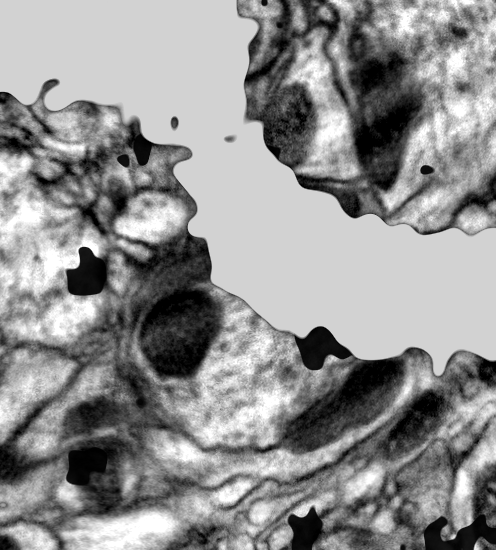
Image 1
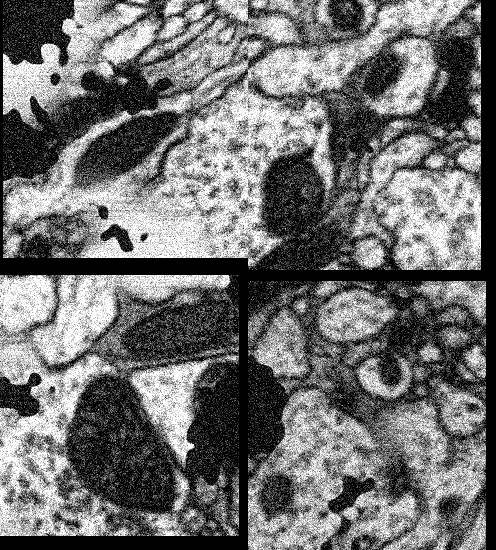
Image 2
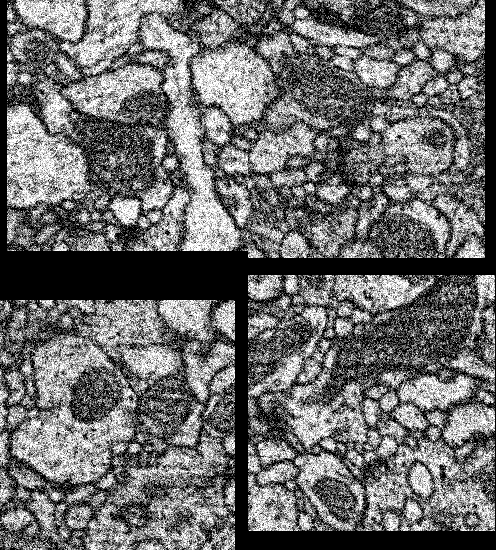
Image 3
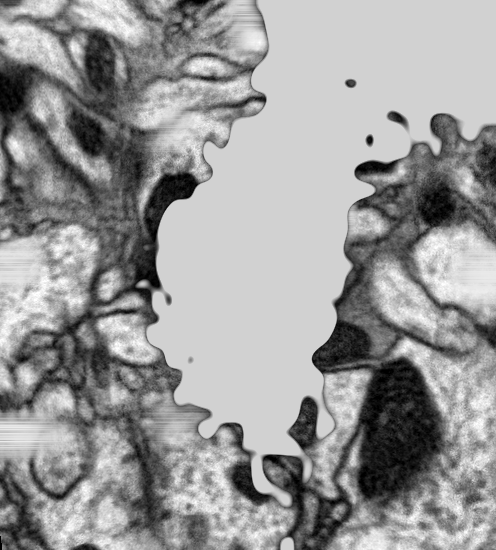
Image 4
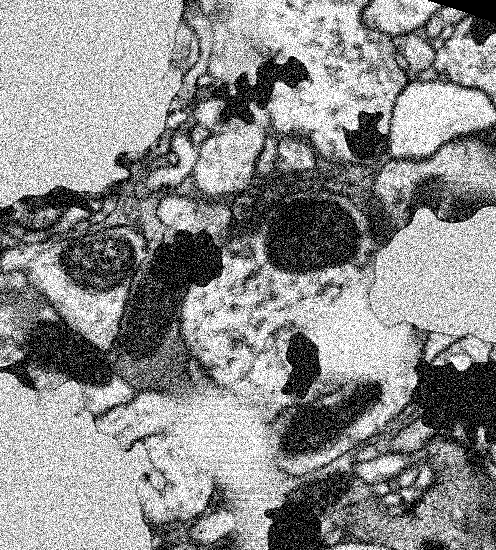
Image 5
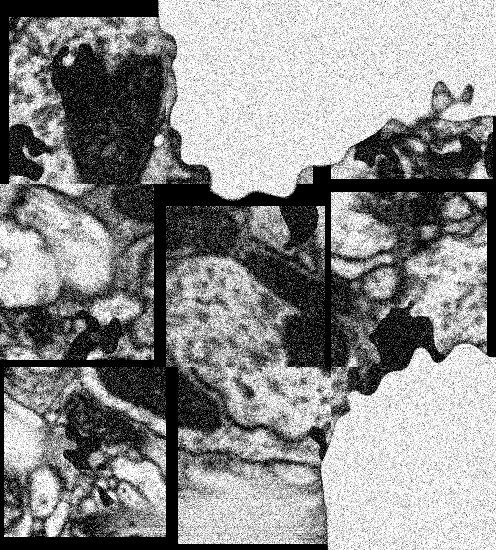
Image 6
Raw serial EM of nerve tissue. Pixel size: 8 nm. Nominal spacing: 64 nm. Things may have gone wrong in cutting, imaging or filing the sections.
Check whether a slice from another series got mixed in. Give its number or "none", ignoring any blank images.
3

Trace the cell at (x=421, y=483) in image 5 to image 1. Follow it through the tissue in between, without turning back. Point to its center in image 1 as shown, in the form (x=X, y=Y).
(x=338, y=518)

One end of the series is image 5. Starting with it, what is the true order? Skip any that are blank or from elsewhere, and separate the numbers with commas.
5, 1, 4, 6, 2

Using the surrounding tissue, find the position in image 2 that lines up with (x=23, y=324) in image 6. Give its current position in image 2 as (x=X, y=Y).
(x=22, y=252)

